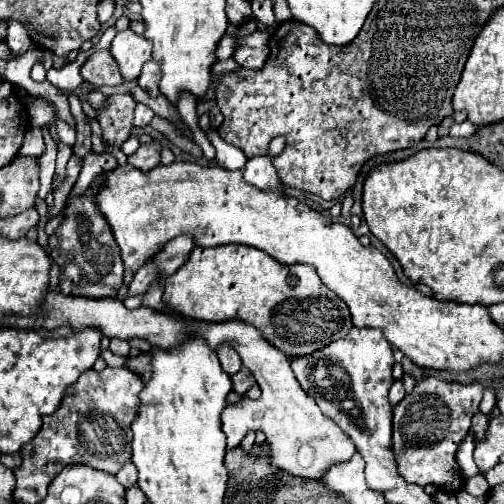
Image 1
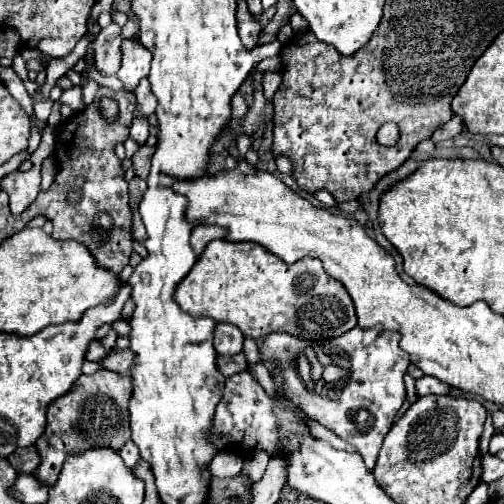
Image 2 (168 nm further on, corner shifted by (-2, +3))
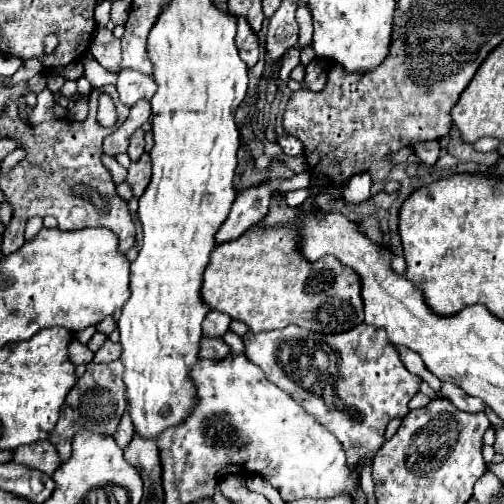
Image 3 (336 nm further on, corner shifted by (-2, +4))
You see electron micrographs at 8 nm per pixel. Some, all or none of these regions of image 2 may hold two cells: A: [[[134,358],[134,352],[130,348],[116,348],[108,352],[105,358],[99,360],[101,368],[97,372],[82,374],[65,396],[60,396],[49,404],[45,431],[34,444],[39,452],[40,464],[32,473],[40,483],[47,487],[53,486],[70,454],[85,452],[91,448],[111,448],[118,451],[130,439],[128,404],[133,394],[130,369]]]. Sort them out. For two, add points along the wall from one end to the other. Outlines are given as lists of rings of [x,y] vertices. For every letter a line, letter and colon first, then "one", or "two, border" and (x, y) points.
A: two, border (101, 368), (110, 369), (129, 376)

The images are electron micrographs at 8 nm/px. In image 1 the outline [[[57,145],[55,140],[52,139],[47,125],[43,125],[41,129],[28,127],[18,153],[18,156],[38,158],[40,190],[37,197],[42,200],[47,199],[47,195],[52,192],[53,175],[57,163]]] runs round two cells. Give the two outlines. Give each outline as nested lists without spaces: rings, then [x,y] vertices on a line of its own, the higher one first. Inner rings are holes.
[[[43,125],[41,129],[43,135],[43,139],[45,143],[45,151],[41,157],[38,157],[39,161],[39,173],[38,176],[40,190],[37,194],[37,197],[44,200],[47,199],[47,195],[52,192],[52,183],[53,183],[53,175],[55,174],[56,167],[56,157],[57,157],[57,143],[49,133],[49,129],[47,125]]]
[[[28,127],[24,135],[23,144],[20,147],[18,156],[41,157],[45,151],[45,143],[38,127]]]

